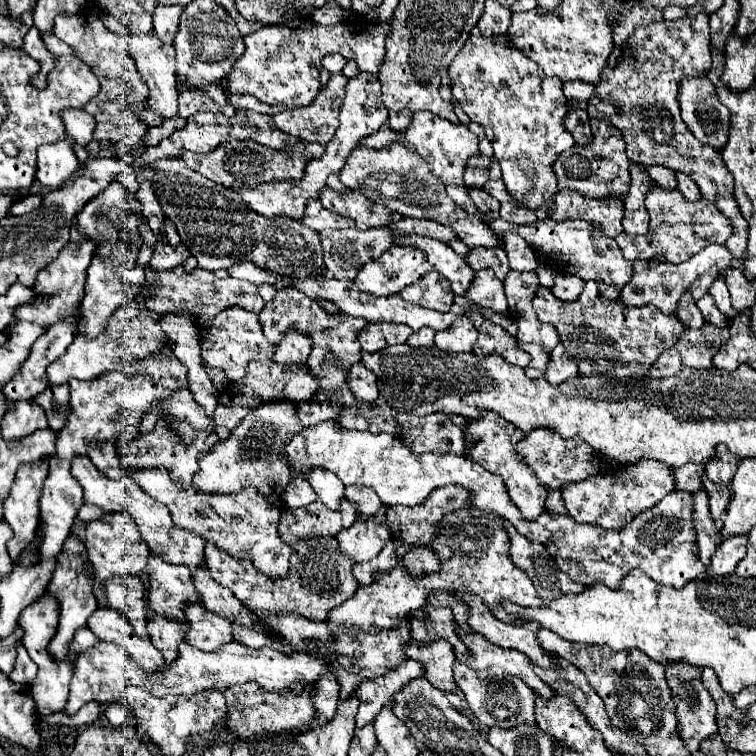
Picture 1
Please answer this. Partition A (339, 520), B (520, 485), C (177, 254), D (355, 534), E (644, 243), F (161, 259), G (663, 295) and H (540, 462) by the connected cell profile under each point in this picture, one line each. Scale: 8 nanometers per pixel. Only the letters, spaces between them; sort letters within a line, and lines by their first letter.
A
B
C F
D
E
G
H

